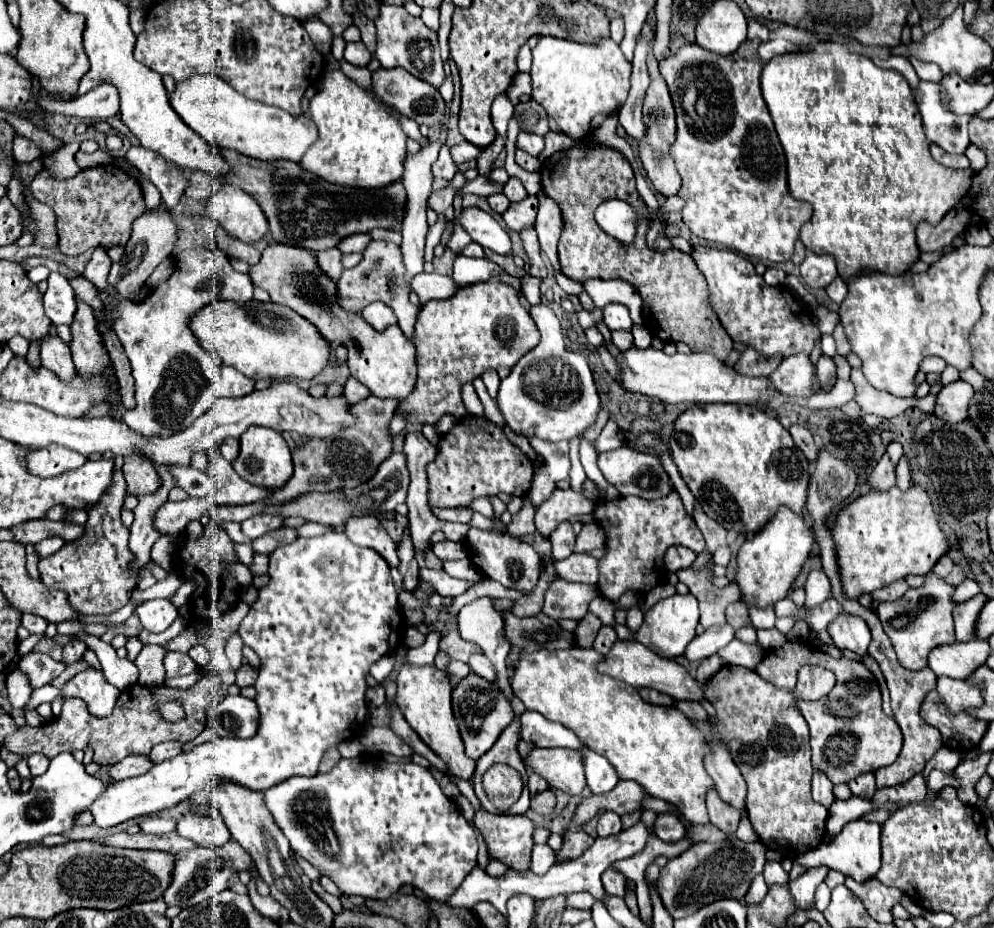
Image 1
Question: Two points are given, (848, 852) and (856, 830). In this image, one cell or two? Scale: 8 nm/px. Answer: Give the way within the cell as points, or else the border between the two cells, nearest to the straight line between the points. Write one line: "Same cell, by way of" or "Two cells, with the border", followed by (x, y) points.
Same cell, by way of (853, 841)

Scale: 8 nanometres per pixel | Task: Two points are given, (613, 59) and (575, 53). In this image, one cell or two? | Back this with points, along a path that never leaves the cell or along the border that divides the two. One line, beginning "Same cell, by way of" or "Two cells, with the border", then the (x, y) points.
Same cell, by way of (594, 58)

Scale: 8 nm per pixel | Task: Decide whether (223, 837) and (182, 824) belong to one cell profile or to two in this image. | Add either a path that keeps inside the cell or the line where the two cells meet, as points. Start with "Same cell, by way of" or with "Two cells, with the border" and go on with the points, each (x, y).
Same cell, by way of (197, 835)

